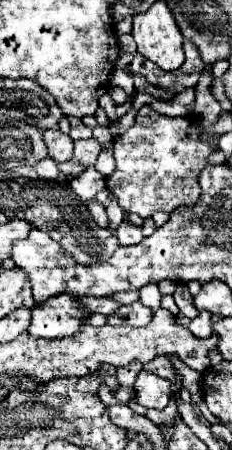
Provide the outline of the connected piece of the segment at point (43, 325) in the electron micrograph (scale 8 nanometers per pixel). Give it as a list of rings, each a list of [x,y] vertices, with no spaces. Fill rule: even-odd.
[[[55,295],[39,303],[31,311],[29,335],[33,337],[65,337],[81,327],[89,313],[77,305],[71,295]]]

